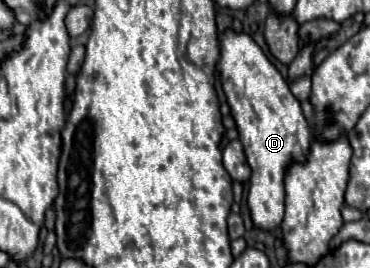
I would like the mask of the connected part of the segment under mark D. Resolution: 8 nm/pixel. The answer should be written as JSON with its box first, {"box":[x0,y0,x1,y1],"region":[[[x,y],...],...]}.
{"box":[217,31,313,229],"region":[[[227,31],[221,37],[221,61],[217,67],[251,167],[247,197],[251,219],[257,229],[279,227],[285,209],[285,173],[293,163],[305,163],[309,159],[313,141],[311,127],[303,117],[299,101],[289,91],[287,81],[249,35]]]}

